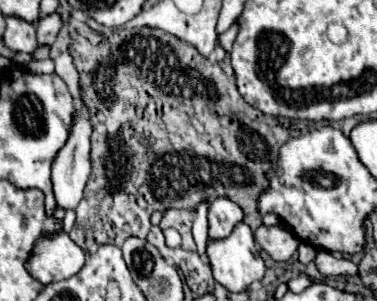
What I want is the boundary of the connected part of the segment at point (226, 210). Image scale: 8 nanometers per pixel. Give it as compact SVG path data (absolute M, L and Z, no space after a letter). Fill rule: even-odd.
M228 197L214 199L214 203L208 211L208 223L210 223L208 237L212 237L212 239L226 237L232 231L232 227L242 219L244 219L244 211L238 203L230 201Z

